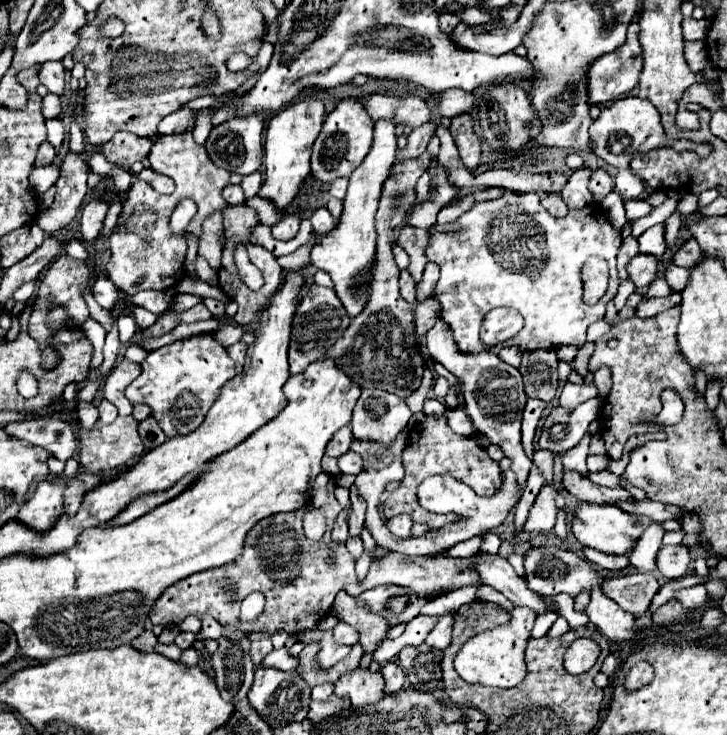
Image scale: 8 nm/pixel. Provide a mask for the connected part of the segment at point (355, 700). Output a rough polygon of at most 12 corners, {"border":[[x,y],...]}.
{"border":[[355,668],[335,682],[353,708],[377,704],[381,672]]}

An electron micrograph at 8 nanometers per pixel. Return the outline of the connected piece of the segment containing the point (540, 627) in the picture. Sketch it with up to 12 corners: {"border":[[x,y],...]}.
{"border":[[555,612],[539,614],[531,638],[541,638],[555,624]]}

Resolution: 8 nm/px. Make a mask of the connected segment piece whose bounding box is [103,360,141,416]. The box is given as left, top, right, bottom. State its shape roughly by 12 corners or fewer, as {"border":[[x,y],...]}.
{"border":[[119,360],[103,384],[119,416],[131,414],[123,392],[141,374],[141,364]]}

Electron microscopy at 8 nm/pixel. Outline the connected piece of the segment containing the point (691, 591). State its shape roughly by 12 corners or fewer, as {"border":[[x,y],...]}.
{"border":[[705,586],[679,590],[673,598],[697,612],[707,602]]}

